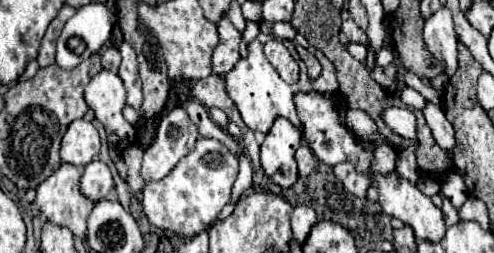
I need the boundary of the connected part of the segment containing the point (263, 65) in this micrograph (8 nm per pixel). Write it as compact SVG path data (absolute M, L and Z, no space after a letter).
M259 33L257 39L255 39L253 43L249 43L247 59L241 59L241 61L233 67L233 71L229 71L229 73L225 75L227 93L229 93L229 97L233 99L233 103L237 105L237 109L239 109L239 113L241 113L245 125L247 125L251 131L261 131L261 133L265 133L265 135L269 133L269 129L271 129L271 125L273 125L273 121L275 121L277 117L285 117L285 119L289 119L297 129L301 129L301 123L299 123L297 111L295 111L295 95L297 95L297 93L313 93L313 91L315 91L315 93L325 93L325 95L337 95L337 93L339 93L339 83L337 83L335 67L333 67L333 63L331 63L321 51L317 51L317 49L313 49L313 55L315 55L317 61L321 63L321 75L319 75L317 81L309 81L307 71L305 71L305 65L303 65L303 61L297 57L295 47L293 47L293 45L307 45L305 37L301 37L301 35L297 35L293 41L289 41L289 43L291 43L291 55L299 61L301 77L299 77L299 81L293 83L293 85L285 83L285 81L279 77L279 73L275 71L275 67L273 67L273 65L265 59L265 55L263 55L263 45L265 45L267 41L271 41L271 39L273 39L273 35L263 35L263 33Z

